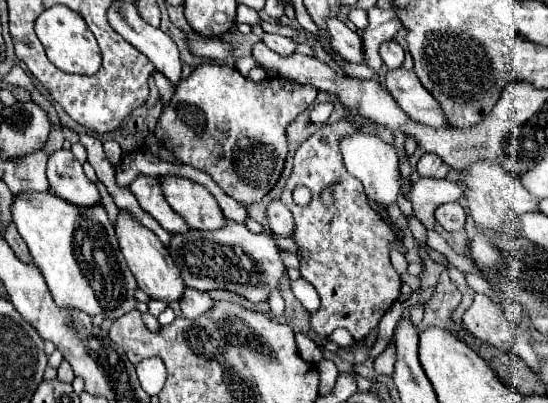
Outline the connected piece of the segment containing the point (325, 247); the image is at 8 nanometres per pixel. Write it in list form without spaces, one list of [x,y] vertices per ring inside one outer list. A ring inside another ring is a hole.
[[[341,117],[339,121],[331,123],[329,127],[321,127],[317,129],[309,139],[305,139],[305,143],[295,151],[295,167],[293,167],[293,175],[289,177],[283,197],[281,201],[291,209],[291,213],[295,215],[295,233],[293,239],[299,245],[299,259],[301,259],[301,277],[307,279],[319,293],[321,297],[321,309],[317,313],[311,313],[311,327],[317,335],[331,335],[335,329],[345,327],[351,337],[357,341],[365,335],[369,335],[369,331],[373,327],[379,325],[383,313],[397,301],[399,293],[401,293],[401,279],[397,275],[397,271],[393,269],[391,261],[389,261],[389,249],[391,243],[397,243],[399,251],[405,255],[403,243],[395,237],[393,229],[379,217],[379,213],[375,209],[371,209],[369,199],[363,193],[361,181],[357,177],[351,177],[349,171],[343,165],[343,155],[339,151],[339,141],[343,137],[349,137],[357,131],[357,125],[349,119],[349,117]],[[297,185],[305,185],[311,191],[311,203],[309,205],[295,205],[293,201],[293,191]],[[331,187],[335,191],[335,203],[333,205],[323,205],[319,199],[321,189]]]

